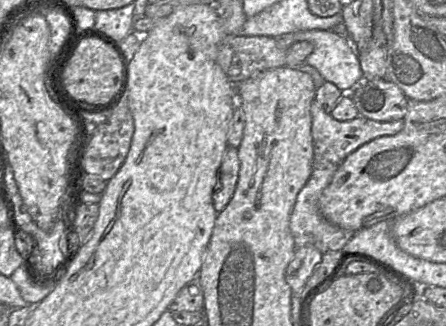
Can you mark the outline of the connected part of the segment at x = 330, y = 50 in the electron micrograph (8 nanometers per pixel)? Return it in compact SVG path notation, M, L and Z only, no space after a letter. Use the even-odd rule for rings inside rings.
M311 30L295 32L294 39L296 42L308 41L313 44L314 50L306 64L314 67L326 81L335 84L343 94L353 91L363 81L359 55L347 37L331 30Z

